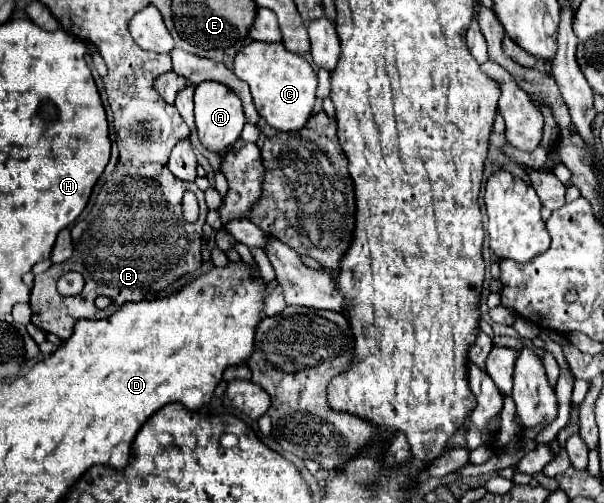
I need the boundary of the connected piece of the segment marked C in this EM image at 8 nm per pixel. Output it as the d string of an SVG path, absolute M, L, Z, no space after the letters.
M252 41L236 55L234 73L250 85L258 113L276 131L300 131L308 123L316 101L318 79L316 69L302 55L288 51L282 43Z

